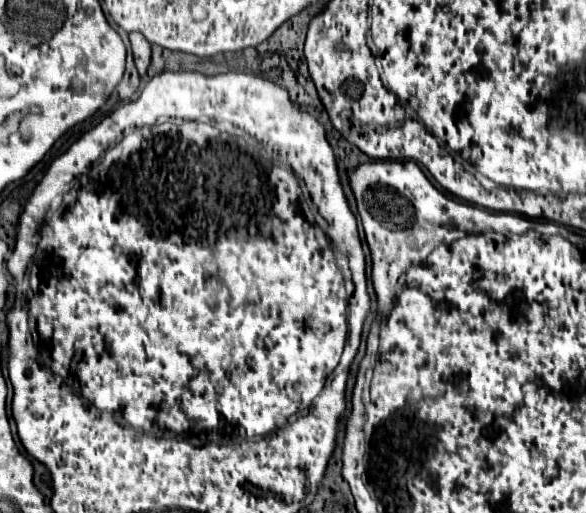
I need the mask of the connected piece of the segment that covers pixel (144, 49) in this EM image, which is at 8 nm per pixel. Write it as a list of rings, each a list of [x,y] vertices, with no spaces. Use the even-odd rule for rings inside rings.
[[[131,32],[129,40],[131,40],[131,50],[133,50],[135,66],[137,66],[139,74],[145,76],[147,66],[151,62],[151,44],[145,40],[145,36],[141,32]]]

